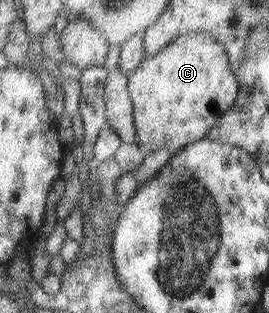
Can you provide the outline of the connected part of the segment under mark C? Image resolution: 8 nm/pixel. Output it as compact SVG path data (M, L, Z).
M194 31L177 37L168 47L147 58L129 75L129 92L134 104L138 145L147 153L169 147L174 154L187 145L208 137L221 117L237 103L241 83L234 75L229 53L211 33Z

